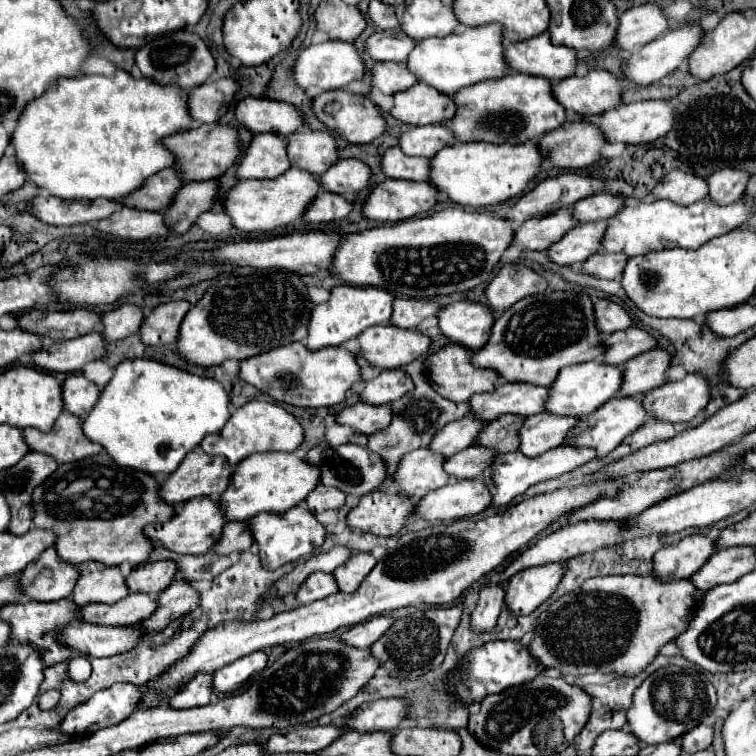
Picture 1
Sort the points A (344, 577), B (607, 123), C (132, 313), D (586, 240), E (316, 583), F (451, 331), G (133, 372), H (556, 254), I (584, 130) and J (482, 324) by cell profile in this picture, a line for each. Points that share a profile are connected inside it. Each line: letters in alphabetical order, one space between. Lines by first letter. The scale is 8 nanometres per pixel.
A
B
C
D H
E
F J
G
I

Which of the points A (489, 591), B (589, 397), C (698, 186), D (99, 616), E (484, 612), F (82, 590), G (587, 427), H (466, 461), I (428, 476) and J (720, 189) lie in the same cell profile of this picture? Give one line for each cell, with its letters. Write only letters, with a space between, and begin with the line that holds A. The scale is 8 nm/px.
A E
B
C
D
F
G
H
I
J

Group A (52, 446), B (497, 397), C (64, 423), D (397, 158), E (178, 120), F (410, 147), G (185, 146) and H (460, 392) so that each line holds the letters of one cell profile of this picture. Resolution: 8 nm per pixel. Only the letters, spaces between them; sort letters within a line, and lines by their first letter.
A C
B
D
E
F
G
H

